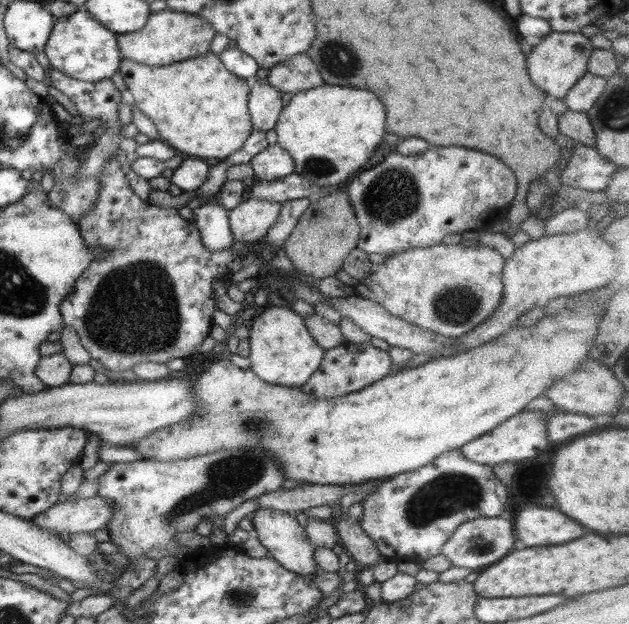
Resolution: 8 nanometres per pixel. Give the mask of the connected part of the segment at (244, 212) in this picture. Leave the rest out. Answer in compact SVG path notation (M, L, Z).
M250 195L228 211L228 221L235 240L259 242L265 238L279 217L283 203Z

